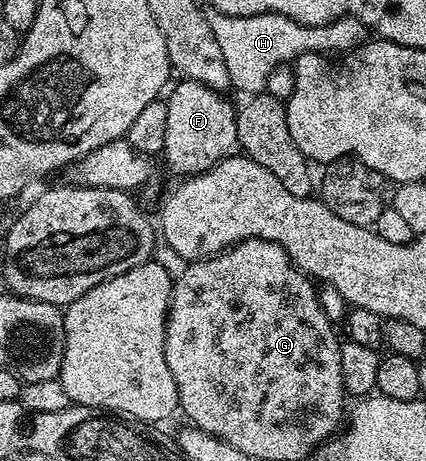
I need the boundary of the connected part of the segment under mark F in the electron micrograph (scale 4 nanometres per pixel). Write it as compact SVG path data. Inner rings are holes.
M188 79L180 82L166 98L166 141L162 156L174 173L185 178L208 171L222 159L233 157L239 142L235 105L232 106L219 91L200 82Z

